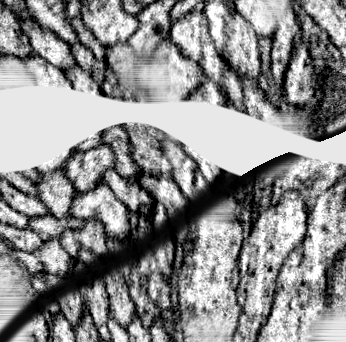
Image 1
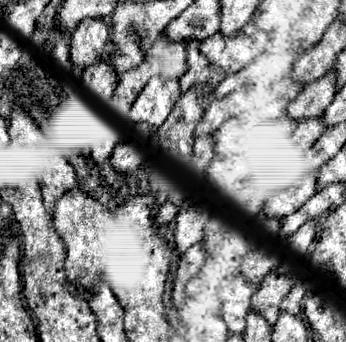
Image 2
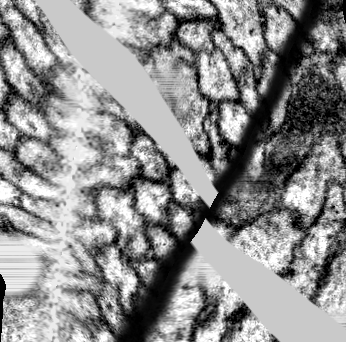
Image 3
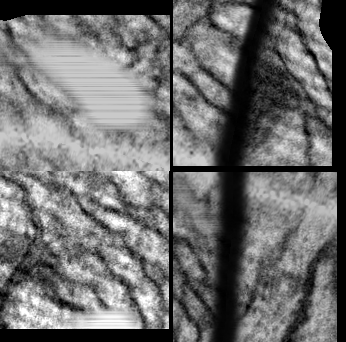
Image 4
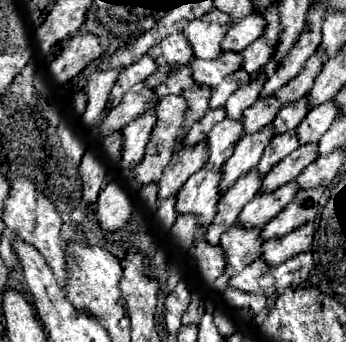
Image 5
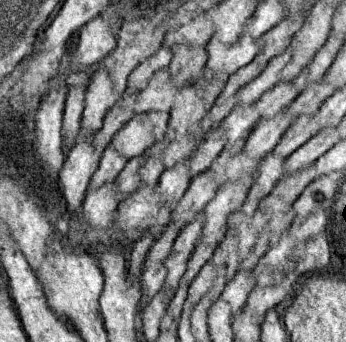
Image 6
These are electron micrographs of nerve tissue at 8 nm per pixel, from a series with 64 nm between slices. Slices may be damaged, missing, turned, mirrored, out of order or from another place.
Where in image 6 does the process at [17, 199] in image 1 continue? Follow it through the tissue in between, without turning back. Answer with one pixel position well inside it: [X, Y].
[287, 189]

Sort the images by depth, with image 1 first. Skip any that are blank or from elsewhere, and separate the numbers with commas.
1, 4, 2, 3, 6, 5

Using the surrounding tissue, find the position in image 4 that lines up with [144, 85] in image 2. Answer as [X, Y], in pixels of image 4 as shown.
[182, 69]

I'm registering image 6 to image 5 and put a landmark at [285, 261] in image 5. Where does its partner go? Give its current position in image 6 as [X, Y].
[305, 247]

